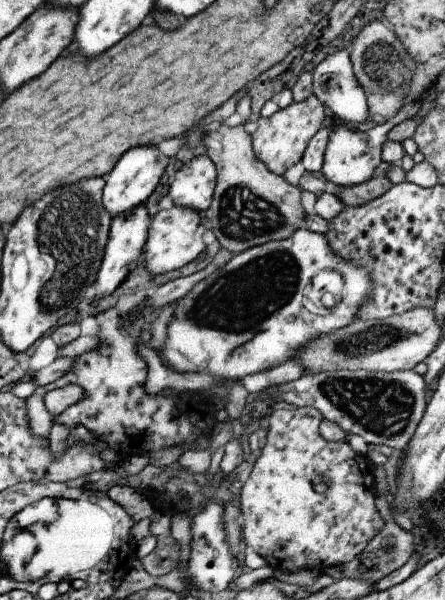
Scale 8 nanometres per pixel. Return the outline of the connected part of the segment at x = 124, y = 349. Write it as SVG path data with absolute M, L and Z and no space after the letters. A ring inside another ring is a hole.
M174 301L164 306L151 309L139 303L133 308L134 315L132 316L129 315L128 311L120 312L116 307L110 307L100 311L95 316L95 321L97 322L95 337L97 338L98 346L94 348L94 350L89 350L84 354L75 356L71 369L68 369L54 382L36 387L32 394L25 398L25 413L30 434L33 437L46 439L54 423L62 424L66 430L69 430L69 434L72 434L74 428L77 426L84 426L97 440L99 445L110 448L110 450L115 450L117 452L117 458L136 455L146 456L146 458L149 459L154 456L158 450L172 448L172 446L178 446L182 453L190 449L196 450L194 440L198 438L199 434L205 434L207 432L204 426L204 420L202 420L202 415L197 412L188 412L187 416L186 414L182 414L182 412L178 410L178 408L182 408L182 402L178 402L178 398L176 398L178 393L161 395L162 392L157 392L154 394L146 394L146 392L144 392L144 380L146 380L147 358L146 356L140 356L138 354L141 346L148 351L148 357L150 355L156 356L156 353L162 350L167 337L166 325L172 318L176 305L177 302ZM140 332L148 332L148 334L150 334L148 342L143 343L140 340ZM66 384L78 384L78 386L84 390L85 398L66 408L53 420L44 408L42 397L49 390L66 386Z

